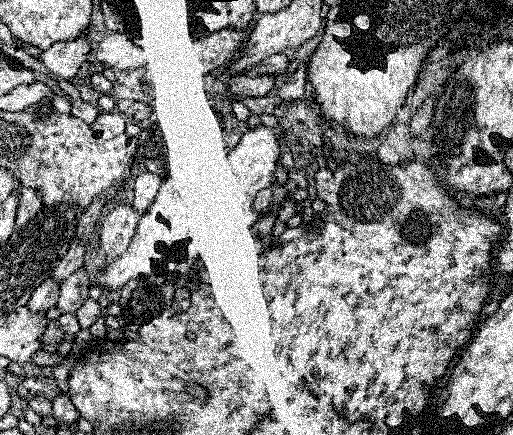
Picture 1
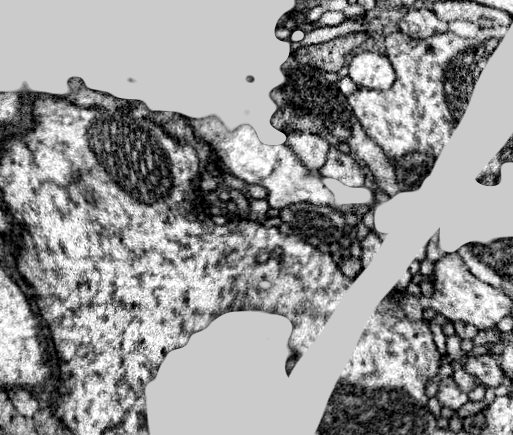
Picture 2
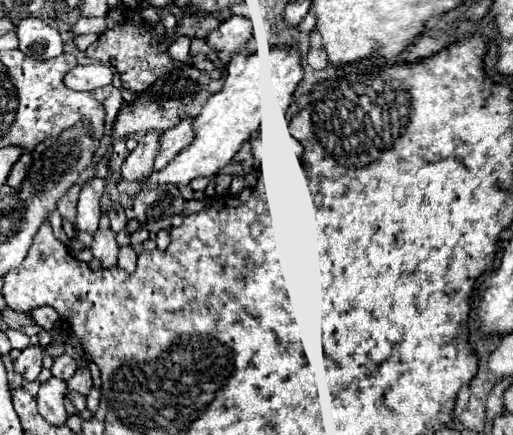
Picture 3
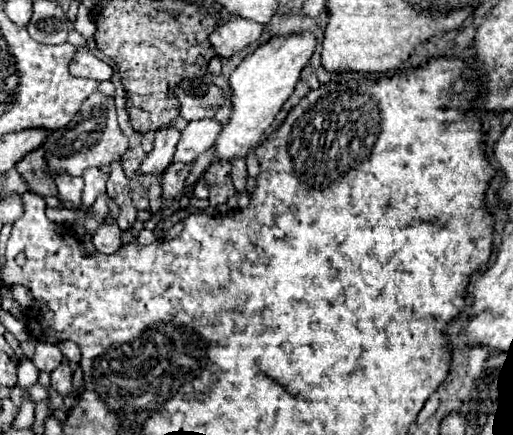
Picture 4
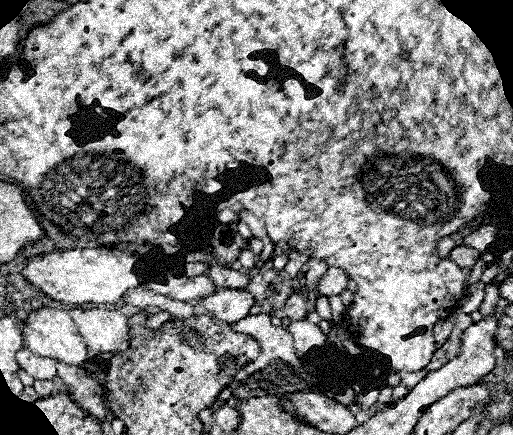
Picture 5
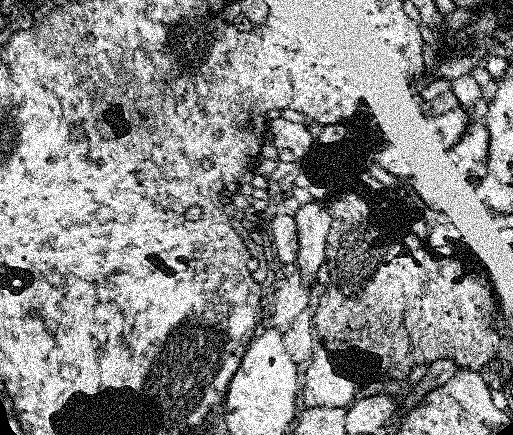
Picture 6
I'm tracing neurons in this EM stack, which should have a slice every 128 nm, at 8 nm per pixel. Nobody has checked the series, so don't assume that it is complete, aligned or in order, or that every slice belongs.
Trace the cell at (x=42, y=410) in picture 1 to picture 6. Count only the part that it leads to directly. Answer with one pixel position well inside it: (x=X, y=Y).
(x=253, y=6)

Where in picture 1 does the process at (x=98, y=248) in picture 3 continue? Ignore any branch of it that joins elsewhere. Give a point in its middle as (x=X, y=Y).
(x=88, y=314)

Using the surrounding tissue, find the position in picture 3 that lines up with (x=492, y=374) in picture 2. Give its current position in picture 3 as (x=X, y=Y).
(x=32, y=357)

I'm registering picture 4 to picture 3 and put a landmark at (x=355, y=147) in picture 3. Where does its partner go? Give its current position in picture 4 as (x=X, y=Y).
(x=315, y=173)

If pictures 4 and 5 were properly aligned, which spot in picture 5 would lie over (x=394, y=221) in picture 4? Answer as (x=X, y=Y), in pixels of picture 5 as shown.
(x=136, y=88)

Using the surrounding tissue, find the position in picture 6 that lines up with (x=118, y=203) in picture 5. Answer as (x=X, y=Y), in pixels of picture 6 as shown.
(x=205, y=330)

